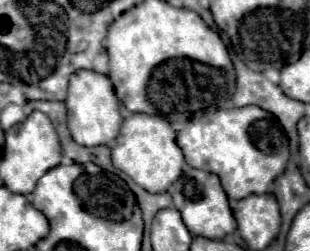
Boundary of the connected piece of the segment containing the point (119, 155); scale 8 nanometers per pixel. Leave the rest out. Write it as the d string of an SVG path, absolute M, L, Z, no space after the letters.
M132 114L124 120L122 130L116 138L116 146L112 148L112 164L126 172L138 186L156 194L166 192L166 188L180 178L184 154L176 144L176 132L162 116L148 114Z

